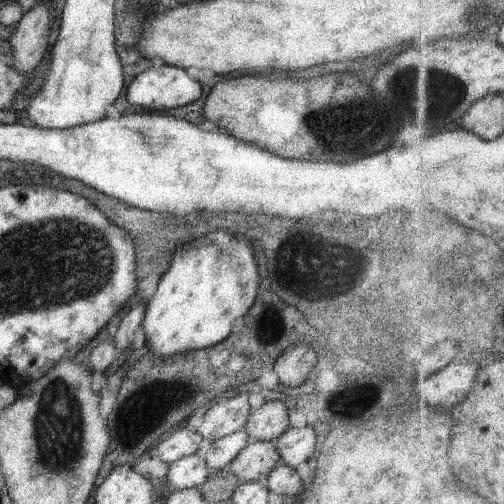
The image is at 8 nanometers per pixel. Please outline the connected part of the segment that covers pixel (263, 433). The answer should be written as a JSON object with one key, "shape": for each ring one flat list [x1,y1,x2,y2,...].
{"shape":[[278,400,264,402,250,411,243,428,252,442,277,439,288,428,288,407]]}

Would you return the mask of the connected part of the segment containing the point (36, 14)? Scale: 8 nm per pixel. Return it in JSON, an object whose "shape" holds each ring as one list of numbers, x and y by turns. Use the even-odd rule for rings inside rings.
{"shape":[[34,4,23,13,7,39,11,46,11,66,21,74,29,74,43,58,47,48,47,8]]}

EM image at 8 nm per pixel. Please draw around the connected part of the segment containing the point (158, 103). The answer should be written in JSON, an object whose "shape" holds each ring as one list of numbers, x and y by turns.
{"shape":[[161,65,138,73,125,94,135,109,162,113,197,100,199,88,199,83,183,69]]}

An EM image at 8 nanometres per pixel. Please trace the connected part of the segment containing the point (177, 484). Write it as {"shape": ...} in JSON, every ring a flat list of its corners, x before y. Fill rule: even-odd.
{"shape":[[195,453,170,462,167,468,166,484,175,490,197,488,211,473,204,459]]}

